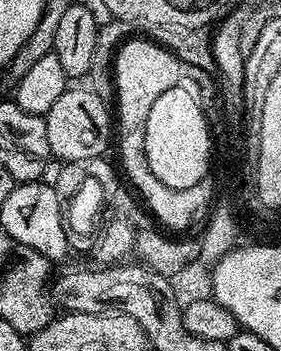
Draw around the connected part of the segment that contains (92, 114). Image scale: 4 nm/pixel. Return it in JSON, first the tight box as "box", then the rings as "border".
{"box":[45,87,113,162],"border":[[[69,87],[45,114],[45,135],[49,135],[52,158],[60,162],[102,158],[107,144],[110,141],[112,144],[113,141],[112,110],[108,102],[99,99],[90,87],[84,87],[84,89]]]}

